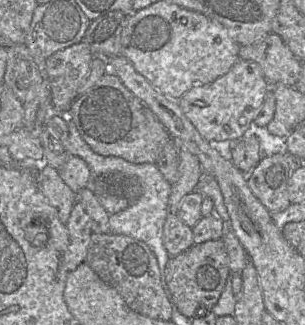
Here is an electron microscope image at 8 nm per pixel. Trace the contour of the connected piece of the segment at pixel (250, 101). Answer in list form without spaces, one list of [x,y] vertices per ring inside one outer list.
[[[239,59],[226,74],[210,84],[193,87],[178,102],[183,114],[206,141],[224,148],[230,148],[232,143],[239,140],[253,124],[268,90],[269,84],[259,65],[253,61]]]

